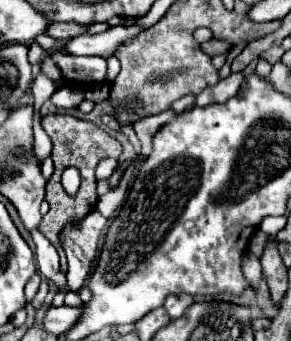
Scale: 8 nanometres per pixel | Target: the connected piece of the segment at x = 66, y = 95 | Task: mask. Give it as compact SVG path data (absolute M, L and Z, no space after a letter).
M63 87L58 88L51 96L51 101L58 108L78 108L84 100L84 90L81 88Z

